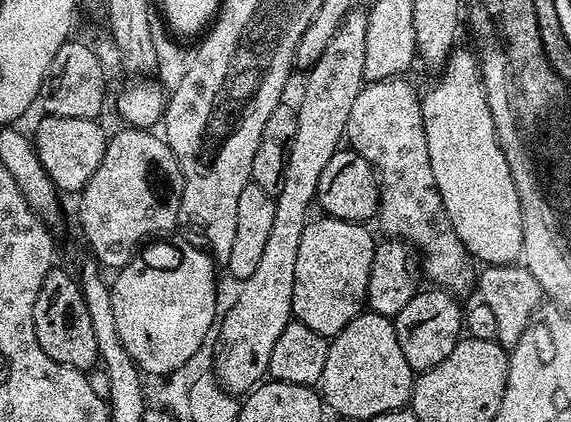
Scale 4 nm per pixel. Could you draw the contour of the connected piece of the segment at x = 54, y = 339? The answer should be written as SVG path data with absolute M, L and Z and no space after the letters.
M53 269L45 277L33 305L33 325L41 349L61 365L75 367L81 372L92 370L99 363L97 337L93 337L93 321L89 321L89 309L85 309L85 297L81 293L76 276L67 271Z

